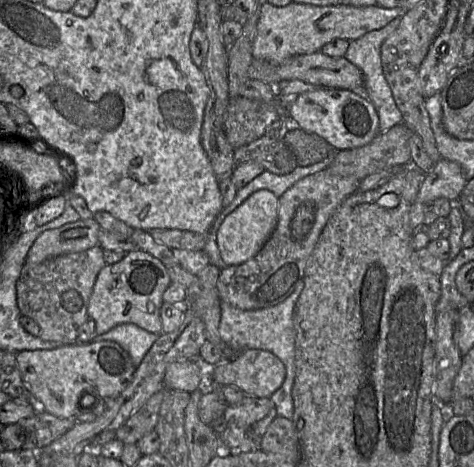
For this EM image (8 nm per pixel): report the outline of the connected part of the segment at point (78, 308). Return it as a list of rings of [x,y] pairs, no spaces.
[[[98,245],[38,264],[24,264],[16,283],[17,305],[21,315],[32,318],[39,325],[42,340],[78,344],[78,329],[89,319],[89,300],[97,275],[105,265],[103,249]]]

